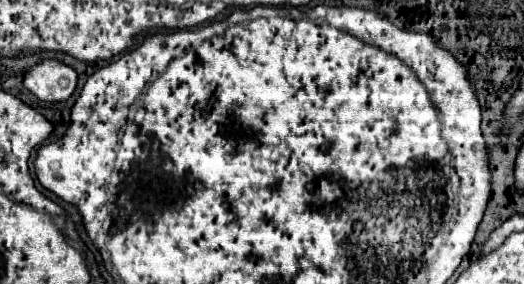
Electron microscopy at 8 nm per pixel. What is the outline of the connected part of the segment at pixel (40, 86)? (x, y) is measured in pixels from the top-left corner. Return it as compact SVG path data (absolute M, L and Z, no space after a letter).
M42 60L24 76L24 86L40 100L48 102L66 100L74 92L76 82L76 72L58 60Z

